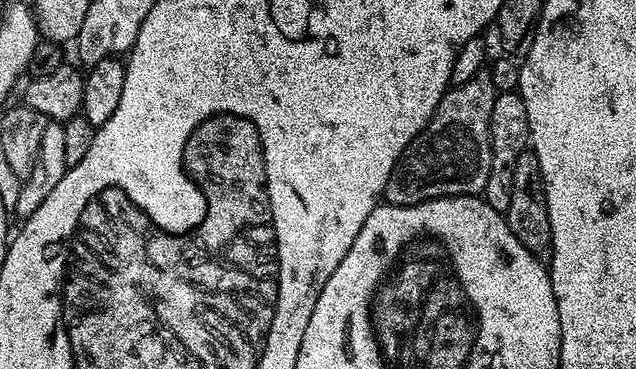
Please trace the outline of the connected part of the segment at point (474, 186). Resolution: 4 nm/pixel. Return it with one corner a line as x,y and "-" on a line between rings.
485,73
458,87
450,86
433,119
399,157
385,186
384,202
406,207
443,195
480,196
487,185
487,173
491,173
489,118
498,94

